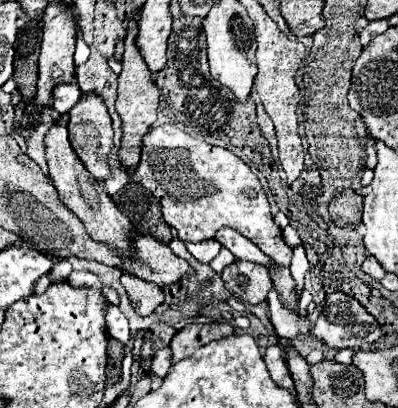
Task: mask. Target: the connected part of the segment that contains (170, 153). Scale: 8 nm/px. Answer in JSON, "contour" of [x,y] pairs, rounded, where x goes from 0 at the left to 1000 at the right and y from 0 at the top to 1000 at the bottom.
{"contour":[[[415,304],[379,314],[359,338],[359,373],[344,412],[334,417],[339,441],[359,451],[405,495],[415,544],[445,564],[460,593],[505,593],[540,583],[545,564],[575,554],[606,569],[616,583],[641,593],[681,637],[706,652],[701,672],[681,672],[691,711],[706,721],[721,755],[741,755],[746,711],[726,672],[731,608],[711,593],[706,559],[691,554],[676,490],[656,461],[651,436],[631,412],[570,363],[530,358],[490,343],[450,314]]]}

